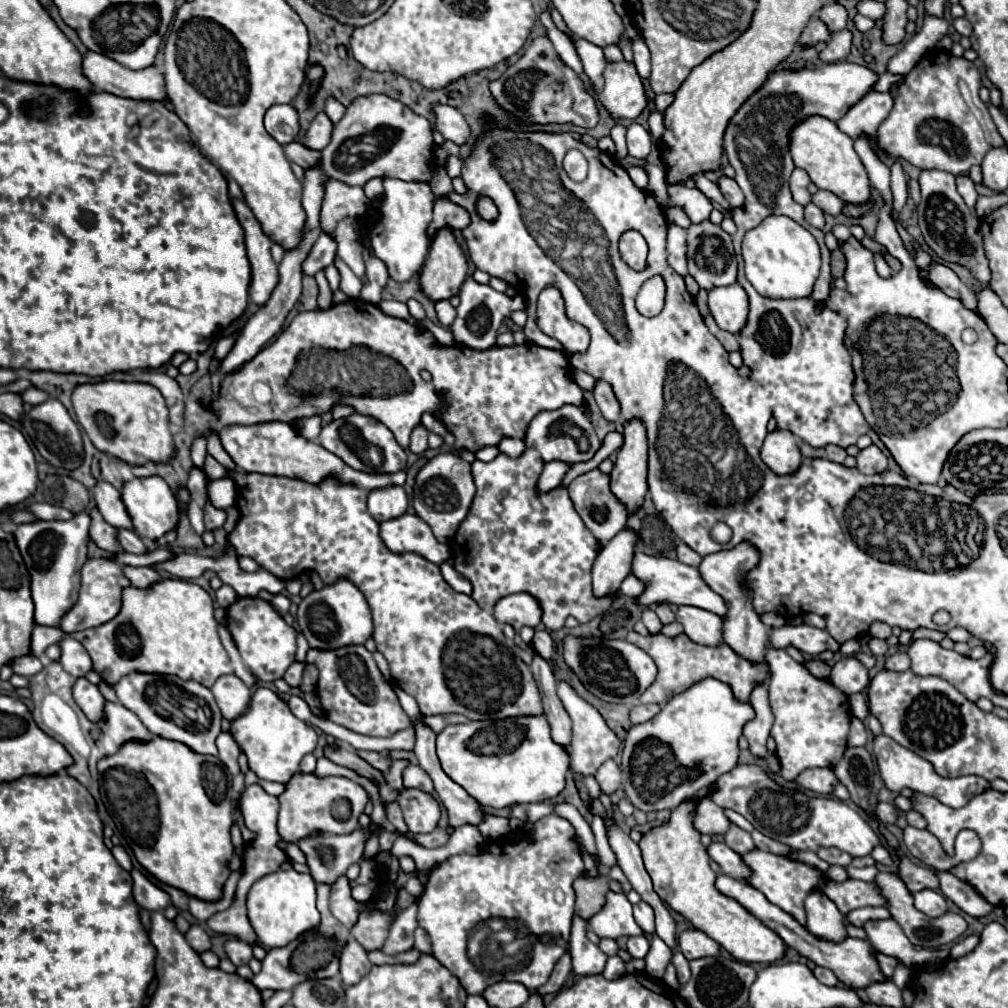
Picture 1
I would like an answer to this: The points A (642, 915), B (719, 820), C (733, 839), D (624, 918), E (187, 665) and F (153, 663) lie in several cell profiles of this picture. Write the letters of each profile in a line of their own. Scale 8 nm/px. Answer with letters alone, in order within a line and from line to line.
A
B
C
D
E F

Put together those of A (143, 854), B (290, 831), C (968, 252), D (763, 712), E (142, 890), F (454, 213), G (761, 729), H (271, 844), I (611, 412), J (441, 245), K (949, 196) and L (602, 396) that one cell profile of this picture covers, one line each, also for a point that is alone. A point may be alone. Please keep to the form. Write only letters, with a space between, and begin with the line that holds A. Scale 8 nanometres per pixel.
A
B
C K
D G
E
F
H
I L
J

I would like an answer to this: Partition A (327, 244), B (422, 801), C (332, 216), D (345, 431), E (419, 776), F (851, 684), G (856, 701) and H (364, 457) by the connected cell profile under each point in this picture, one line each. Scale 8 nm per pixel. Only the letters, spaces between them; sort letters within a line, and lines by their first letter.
A
B
C
D H
E
F
G

